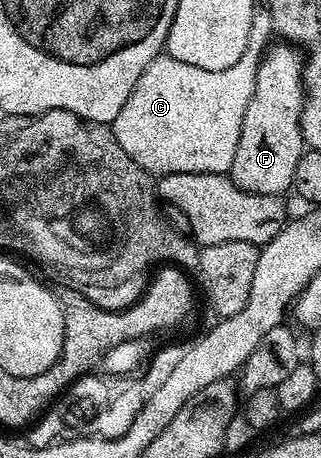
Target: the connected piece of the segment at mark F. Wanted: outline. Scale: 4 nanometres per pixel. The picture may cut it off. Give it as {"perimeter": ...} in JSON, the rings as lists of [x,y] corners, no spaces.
{"perimeter":[[[268,45],[267,49],[263,51],[263,59],[259,61],[257,84],[253,88],[249,108],[245,108],[245,120],[241,124],[241,136],[237,140],[237,156],[233,156],[229,177],[238,186],[245,188],[245,192],[283,196],[286,195],[286,190],[288,193],[293,187],[293,171],[297,169],[297,160],[301,160],[305,149],[302,128],[305,101],[305,83],[303,81],[305,58],[294,45],[275,45]]]}

